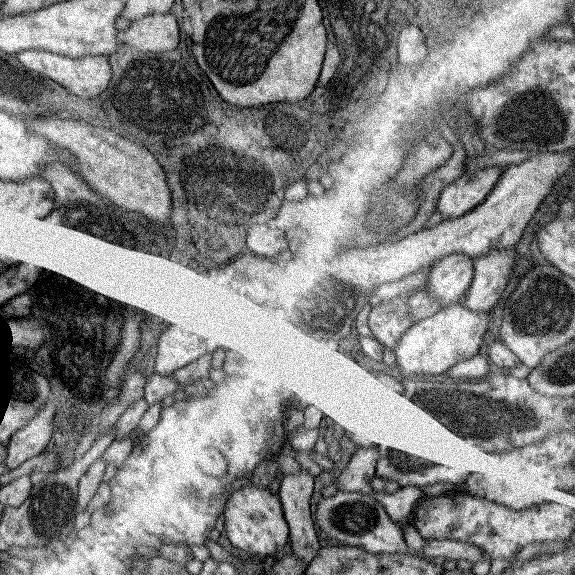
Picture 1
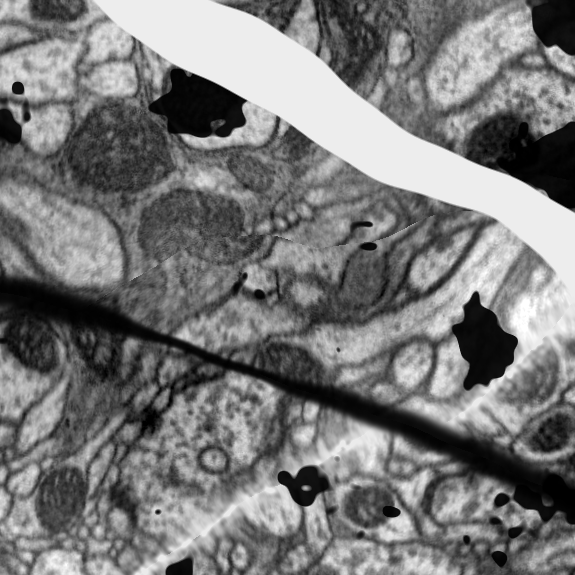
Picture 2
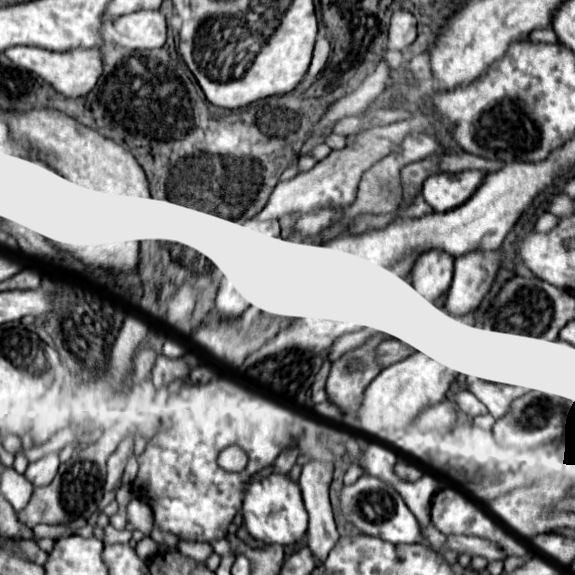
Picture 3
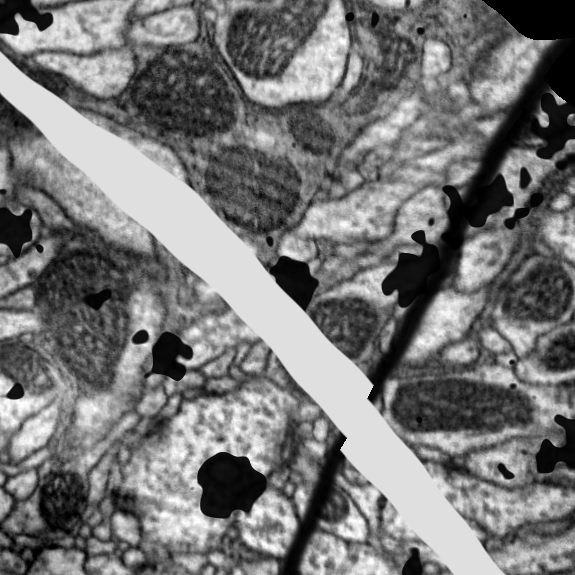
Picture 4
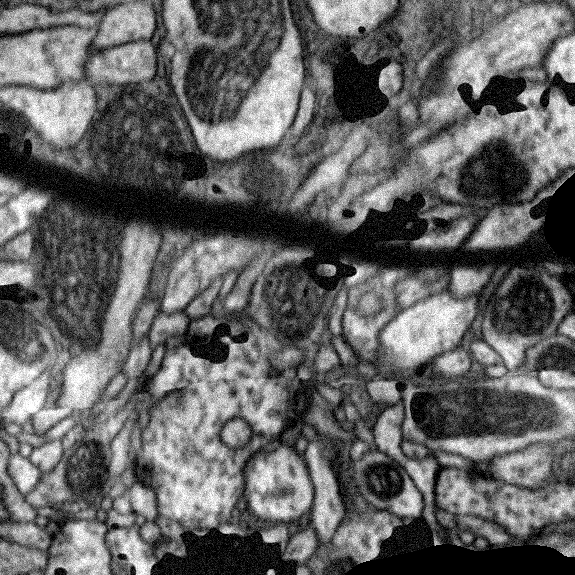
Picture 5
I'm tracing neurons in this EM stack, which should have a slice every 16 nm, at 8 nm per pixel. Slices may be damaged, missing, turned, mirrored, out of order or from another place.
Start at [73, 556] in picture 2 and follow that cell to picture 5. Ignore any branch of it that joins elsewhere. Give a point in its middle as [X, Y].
[79, 562]

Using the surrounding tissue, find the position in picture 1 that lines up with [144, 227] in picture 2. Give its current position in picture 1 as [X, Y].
[184, 173]

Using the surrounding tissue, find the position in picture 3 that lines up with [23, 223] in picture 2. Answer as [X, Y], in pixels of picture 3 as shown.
[58, 150]

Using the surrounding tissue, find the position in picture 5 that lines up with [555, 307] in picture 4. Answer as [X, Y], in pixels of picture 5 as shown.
[539, 320]

